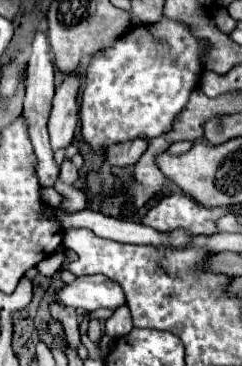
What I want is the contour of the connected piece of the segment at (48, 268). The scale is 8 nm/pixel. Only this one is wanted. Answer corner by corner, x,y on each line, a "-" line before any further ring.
63,247
59,253
53,253
51,257
47,257
43,263
39,263
37,265
37,269
39,269
39,273
41,275
55,275
61,267
63,267
63,263
65,263
65,259
67,259
67,249

